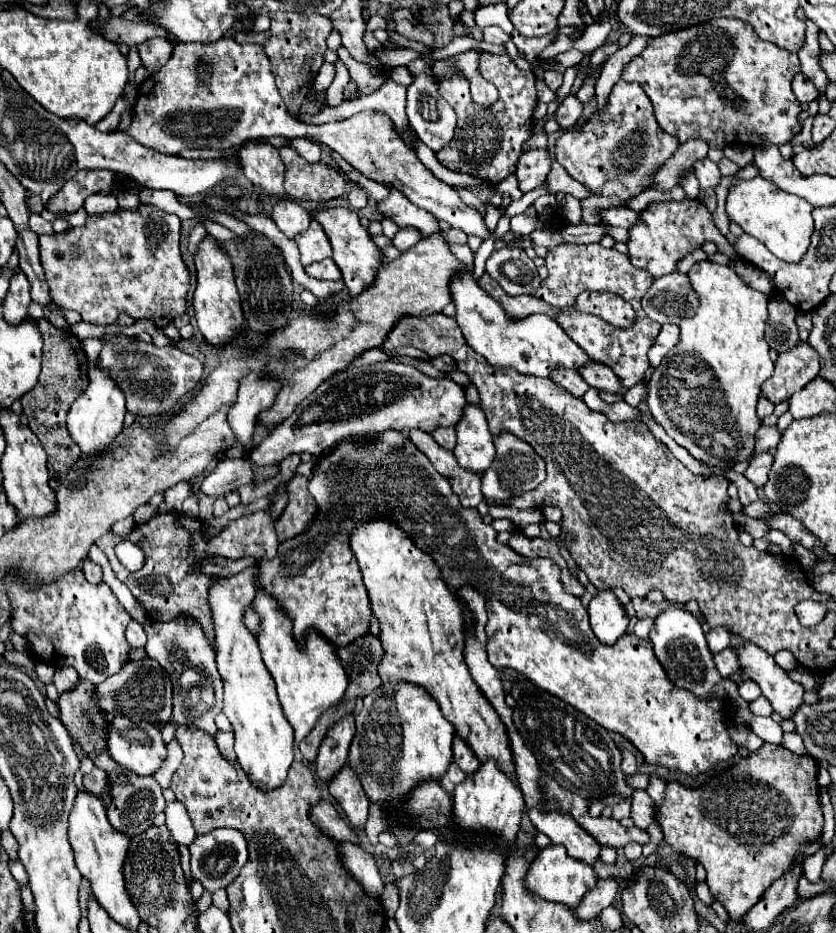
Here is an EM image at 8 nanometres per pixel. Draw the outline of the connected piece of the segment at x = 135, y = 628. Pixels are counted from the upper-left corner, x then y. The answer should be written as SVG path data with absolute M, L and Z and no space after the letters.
M135 620L129 622L127 632L125 632L125 638L127 638L127 642L129 642L131 648L143 648L145 646L145 640L147 640L143 626L139 622L135 622Z

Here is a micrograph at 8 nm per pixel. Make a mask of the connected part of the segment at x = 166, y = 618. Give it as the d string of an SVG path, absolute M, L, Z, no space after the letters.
M267 510L237 518L229 522L217 536L207 536L205 534L205 524L201 520L187 518L183 512L167 512L167 514L153 514L151 520L145 524L137 524L135 530L129 534L129 540L137 544L145 556L147 562L143 570L139 572L127 572L113 548L117 546L117 536L113 532L101 536L95 544L107 554L113 572L129 586L131 594L135 600L147 610L147 616L151 622L171 622L173 618L179 616L189 616L195 618L201 628L205 630L205 636L209 638L209 644L213 644L213 616L209 614L209 602L207 602L207 592L209 592L209 582L213 582L213 576L205 574L195 574L191 570L193 564L203 562L205 558L213 556L223 556L223 558L241 558L241 556L253 556L257 560L261 558L273 558L277 554L279 540L275 536L275 522Z

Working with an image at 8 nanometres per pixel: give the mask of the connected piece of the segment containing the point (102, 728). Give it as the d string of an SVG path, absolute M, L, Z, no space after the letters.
M81 680L75 690L61 694L61 698L57 702L57 708L61 710L61 722L65 724L67 732L79 742L79 746L83 746L87 756L93 756L93 754L103 752L107 748L107 738L105 738L107 736L107 722L93 700L93 688L95 686L91 682Z

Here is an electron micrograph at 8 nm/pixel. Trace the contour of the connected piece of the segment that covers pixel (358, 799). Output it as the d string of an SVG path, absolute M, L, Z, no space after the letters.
M347 764L329 780L329 792L331 796L341 804L345 810L351 826L363 828L367 822L367 810L369 810L369 798L361 786L361 780L353 774L353 768Z

